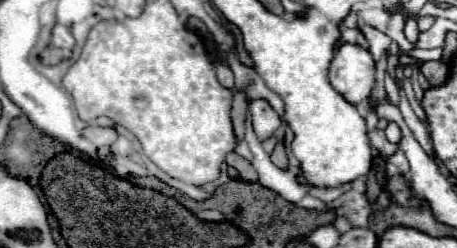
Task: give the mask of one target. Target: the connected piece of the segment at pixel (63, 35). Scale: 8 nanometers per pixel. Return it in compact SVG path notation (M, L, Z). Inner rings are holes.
M56 24L54 30L52 30L52 46L56 48L62 48L62 50L72 50L76 44L72 32L68 26L62 26L62 24Z

